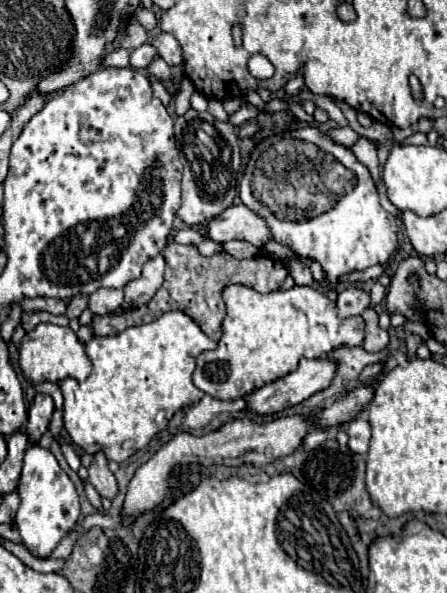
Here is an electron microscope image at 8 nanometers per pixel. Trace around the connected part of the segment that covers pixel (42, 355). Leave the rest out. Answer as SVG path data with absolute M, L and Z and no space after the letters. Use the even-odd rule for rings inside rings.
M38 324L32 332L28 332L22 338L20 344L20 368L30 384L40 384L40 382L56 382L62 378L76 378L76 380L86 380L92 362L88 360L84 352L84 344L78 342L78 336L68 328L68 326L56 326L56 324Z

